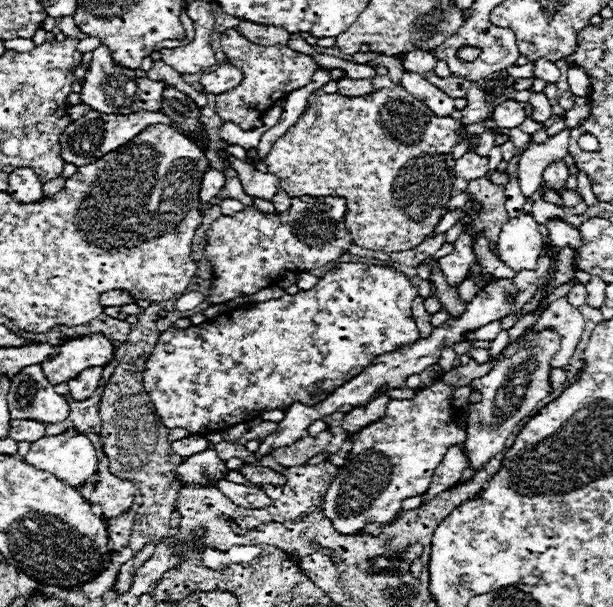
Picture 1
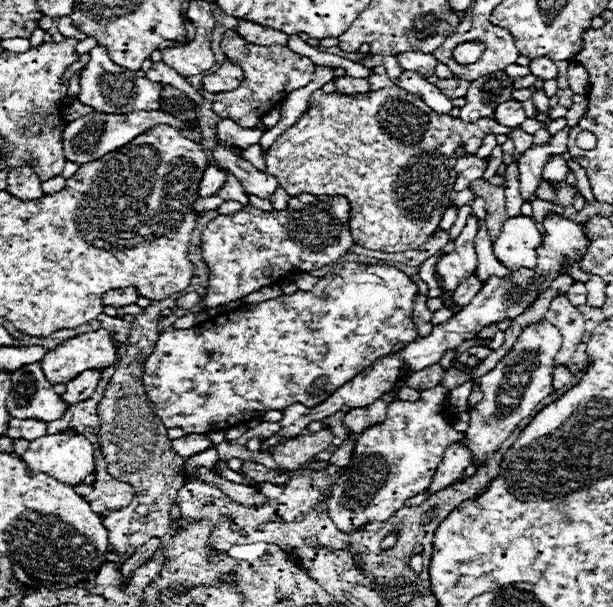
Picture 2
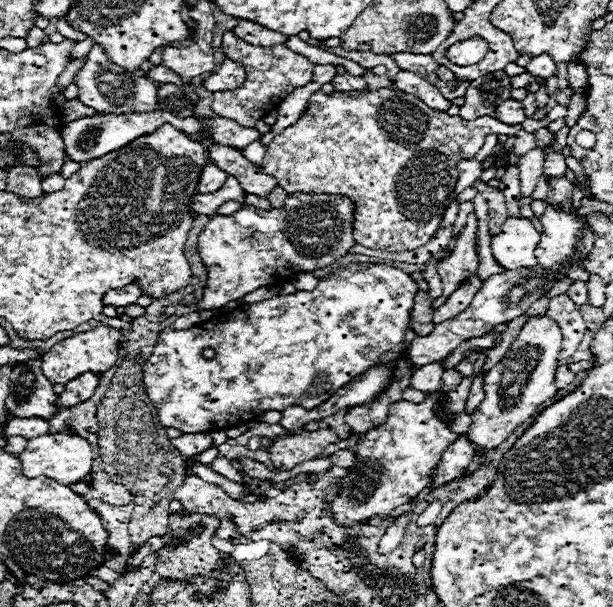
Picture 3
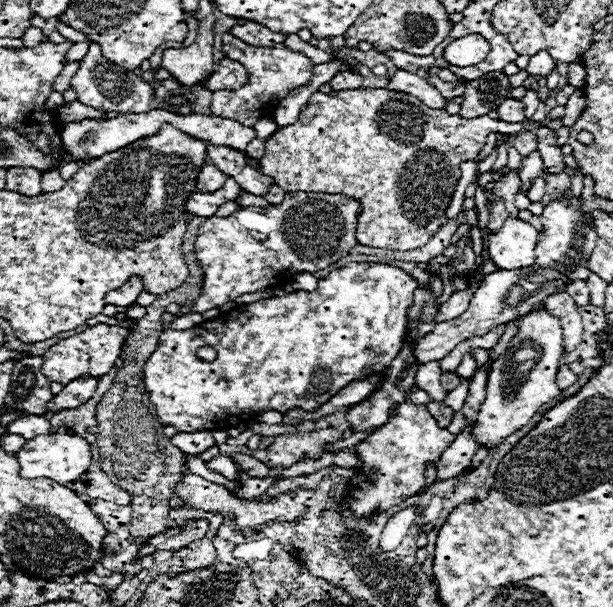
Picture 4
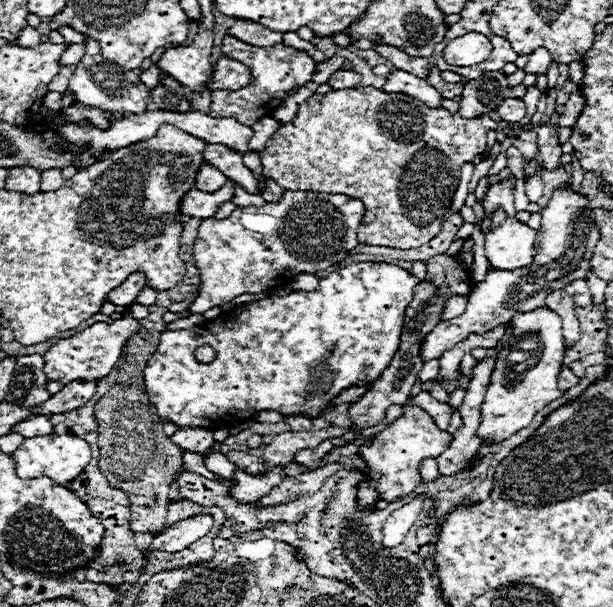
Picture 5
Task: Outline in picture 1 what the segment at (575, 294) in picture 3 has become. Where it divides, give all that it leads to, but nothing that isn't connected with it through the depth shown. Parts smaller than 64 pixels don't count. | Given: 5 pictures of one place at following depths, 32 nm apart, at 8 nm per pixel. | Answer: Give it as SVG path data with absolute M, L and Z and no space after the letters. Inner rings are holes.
M574 284L572 288L570 288L570 292L566 294L566 298L568 298L568 302L572 302L572 306L584 306L586 304L586 286L584 284Z

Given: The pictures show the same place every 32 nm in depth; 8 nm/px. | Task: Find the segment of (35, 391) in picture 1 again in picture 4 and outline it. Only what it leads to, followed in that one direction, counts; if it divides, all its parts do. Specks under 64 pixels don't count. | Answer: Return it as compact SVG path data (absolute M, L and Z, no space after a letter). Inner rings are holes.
M28 356L20 358L12 370L10 392L6 404L28 414L46 414L46 402L52 400L50 382L42 372L44 358Z

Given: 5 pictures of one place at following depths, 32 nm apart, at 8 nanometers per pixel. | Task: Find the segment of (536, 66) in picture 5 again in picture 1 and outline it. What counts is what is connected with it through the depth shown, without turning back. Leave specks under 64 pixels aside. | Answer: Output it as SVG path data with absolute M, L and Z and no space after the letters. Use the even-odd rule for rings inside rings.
M540 58L540 60L534 60L534 78L540 78L544 82L558 82L560 72L554 62Z

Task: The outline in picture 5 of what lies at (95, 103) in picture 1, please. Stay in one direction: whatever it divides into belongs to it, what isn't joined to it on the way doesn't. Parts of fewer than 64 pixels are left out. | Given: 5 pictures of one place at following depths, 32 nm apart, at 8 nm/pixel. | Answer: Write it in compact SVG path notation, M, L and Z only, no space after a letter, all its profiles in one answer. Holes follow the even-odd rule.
M86 38L84 44L86 44L86 52L84 52L82 60L78 62L78 66L70 78L68 90L72 90L74 96L82 104L92 106L92 108L118 112L118 114L140 114L140 112L144 112L148 102L150 102L150 90L140 82L140 76L134 72L128 72L128 70L120 70L120 66L116 66L114 62L108 62L100 54L100 48L92 38Z

